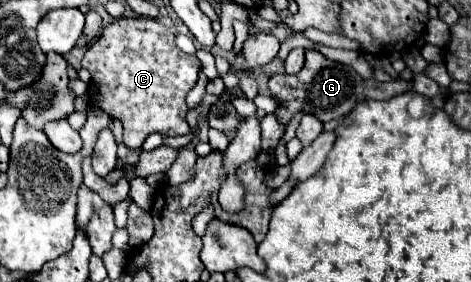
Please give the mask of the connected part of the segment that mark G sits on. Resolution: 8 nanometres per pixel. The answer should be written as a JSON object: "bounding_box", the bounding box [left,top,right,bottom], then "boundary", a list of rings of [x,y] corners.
{"bounding_box":[269,50,367,126],"boundary":[[[307,50],[305,66],[299,74],[275,74],[269,78],[269,92],[273,100],[279,104],[275,116],[279,124],[287,126],[295,114],[311,114],[319,118],[323,124],[331,120],[339,120],[347,116],[361,100],[367,98],[365,80],[351,68],[339,62],[325,58],[319,50]]]}

